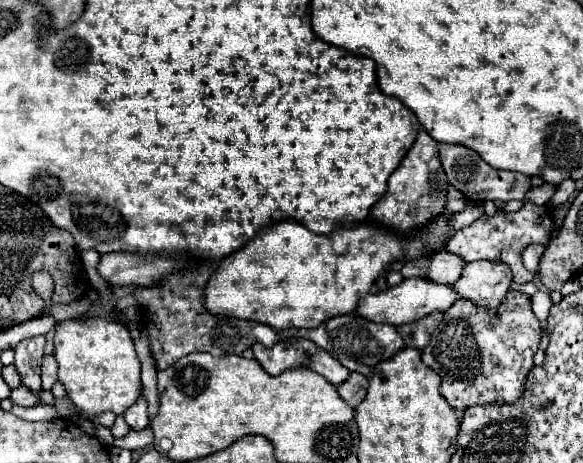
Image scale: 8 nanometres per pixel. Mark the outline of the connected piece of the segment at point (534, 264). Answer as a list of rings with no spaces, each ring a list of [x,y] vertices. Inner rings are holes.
[[[530,244],[530,248],[522,252],[522,262],[530,272],[538,270],[538,262],[540,262],[540,256],[544,254],[544,248],[546,248],[544,244]]]

